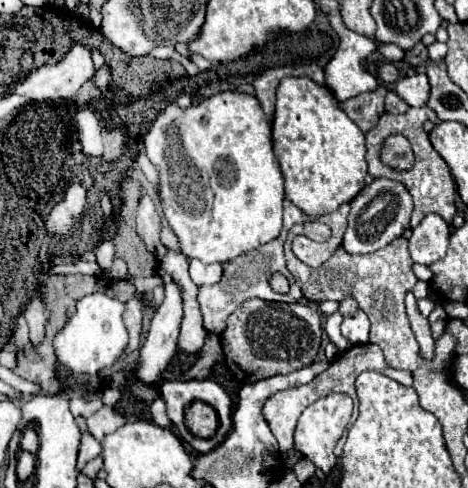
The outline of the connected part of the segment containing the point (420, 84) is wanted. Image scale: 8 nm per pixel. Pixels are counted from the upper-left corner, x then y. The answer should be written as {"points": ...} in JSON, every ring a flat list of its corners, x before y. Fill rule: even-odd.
{"points":[[415,74,415,76,407,76,401,78,397,82,395,92,409,104,409,106,425,106,431,86,429,86,429,78,427,74]]}

